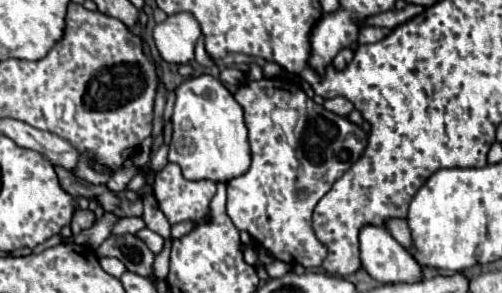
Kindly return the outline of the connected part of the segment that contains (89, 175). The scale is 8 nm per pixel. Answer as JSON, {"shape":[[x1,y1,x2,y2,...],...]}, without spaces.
{"shape":[[82,155,80,161,78,161,78,165,76,165,76,169,72,169,72,171,76,173,76,177,80,177,80,179,84,179,88,183,94,183,94,185,102,185,110,177,110,171,106,171,106,173,94,171,94,167,90,165,90,157,88,155]]}

